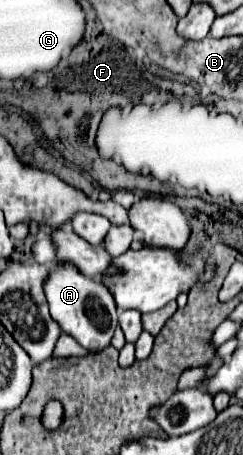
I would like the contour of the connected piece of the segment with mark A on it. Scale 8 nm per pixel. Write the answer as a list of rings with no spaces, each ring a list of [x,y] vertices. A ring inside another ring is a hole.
[[[53,265],[45,283],[45,295],[49,301],[51,317],[61,325],[61,329],[75,337],[75,341],[89,351],[103,351],[117,327],[115,301],[105,285],[83,277],[73,265]]]

